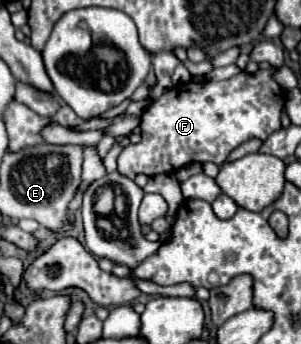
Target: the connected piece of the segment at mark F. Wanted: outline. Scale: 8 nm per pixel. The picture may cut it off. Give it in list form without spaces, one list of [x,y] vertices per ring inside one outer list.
[[[274,67],[258,69],[256,73],[240,71],[226,81],[198,81],[172,87],[142,113],[142,139],[122,149],[118,155],[118,173],[136,179],[136,175],[154,177],[174,173],[196,161],[222,165],[226,155],[244,141],[266,141],[268,135],[280,129],[284,109],[284,93],[274,73]]]

